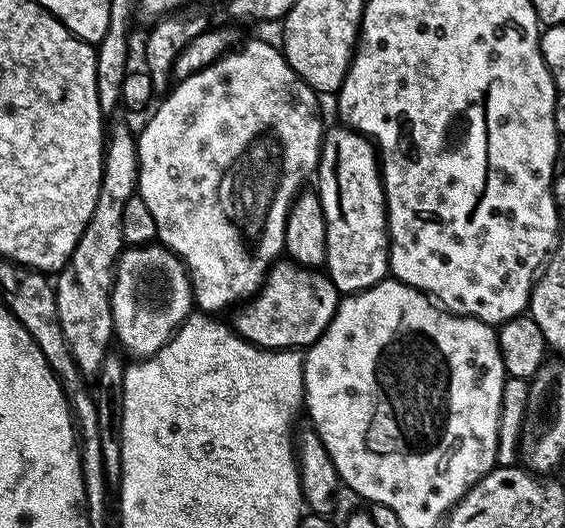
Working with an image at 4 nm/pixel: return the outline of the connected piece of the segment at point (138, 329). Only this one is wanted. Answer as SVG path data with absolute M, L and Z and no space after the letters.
M157 241L143 247L126 246L122 250L117 258L117 270L113 273L111 313L113 334L116 342L121 342L126 356L147 359L163 349L194 307L193 281L176 253Z

